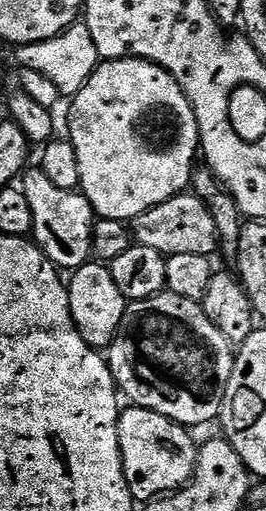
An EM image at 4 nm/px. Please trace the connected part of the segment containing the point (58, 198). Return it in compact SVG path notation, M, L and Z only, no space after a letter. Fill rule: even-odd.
M30 169L21 176L20 186L24 197L28 197L28 207L32 209L33 242L50 258L59 269L77 269L91 262L94 246L92 229L94 228L94 206L86 196L73 191L56 189L41 169Z

